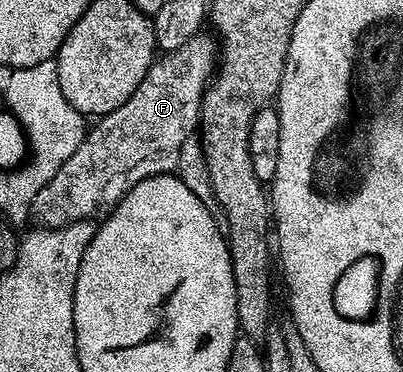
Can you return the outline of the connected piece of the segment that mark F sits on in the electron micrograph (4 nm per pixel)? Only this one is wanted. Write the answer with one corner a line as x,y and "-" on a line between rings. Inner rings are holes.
198,33
179,49
154,58
147,77
119,109
100,116
84,141
63,161
59,173
39,189
31,215
45,229
60,229
80,219
100,220
114,211
126,191
152,175
177,170
179,149
198,130
201,97
219,62
219,43
212,34

